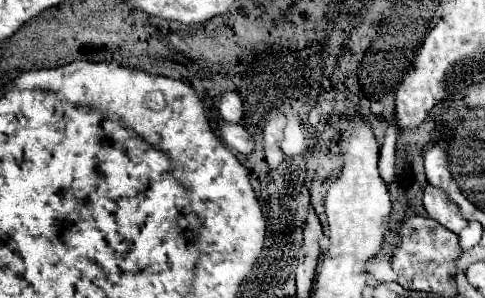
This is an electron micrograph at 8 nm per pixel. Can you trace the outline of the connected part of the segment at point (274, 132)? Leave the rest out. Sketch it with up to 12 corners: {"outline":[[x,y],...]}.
{"outline":[[272,111],[263,128],[264,153],[271,169],[284,161],[282,141],[288,119]]}

